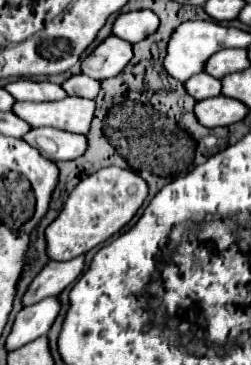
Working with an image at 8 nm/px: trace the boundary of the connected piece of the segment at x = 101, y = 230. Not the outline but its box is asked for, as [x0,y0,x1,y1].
[44,167,148,261]

